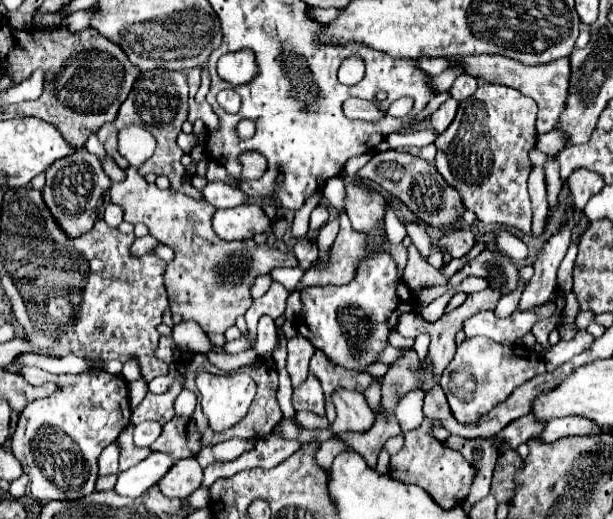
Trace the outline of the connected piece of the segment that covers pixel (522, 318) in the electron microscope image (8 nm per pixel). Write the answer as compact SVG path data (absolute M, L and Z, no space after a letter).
M543 304L543 308L535 308L535 312L513 312L507 318L497 318L491 310L479 312L463 322L463 330L467 338L471 336L487 336L499 344L517 344L519 338L523 338L531 326L547 318L555 312L555 304Z

